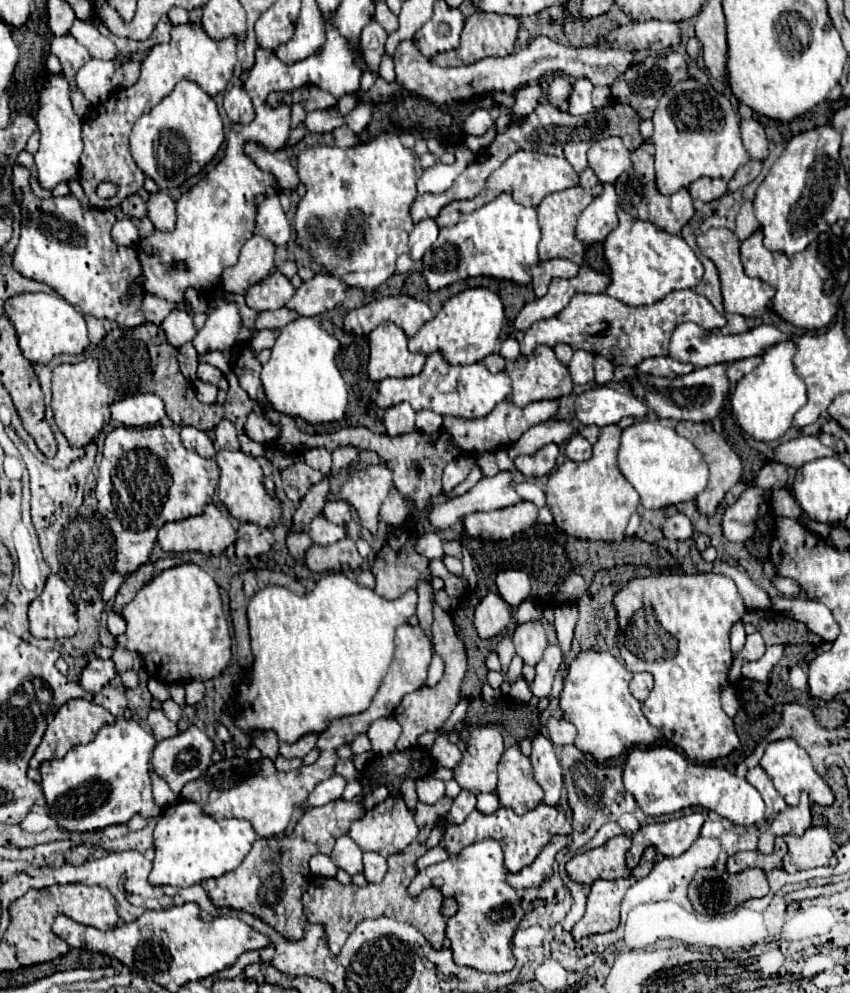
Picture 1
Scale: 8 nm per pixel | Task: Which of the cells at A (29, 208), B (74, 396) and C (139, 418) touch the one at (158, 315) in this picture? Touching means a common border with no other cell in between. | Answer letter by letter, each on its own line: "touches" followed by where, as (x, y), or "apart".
A: touches (141, 307)
B: touches (153, 323)
C: apart

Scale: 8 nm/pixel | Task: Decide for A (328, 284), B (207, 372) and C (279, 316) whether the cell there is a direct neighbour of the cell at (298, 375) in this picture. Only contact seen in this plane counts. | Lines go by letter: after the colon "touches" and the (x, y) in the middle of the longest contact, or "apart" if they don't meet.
A: touches (308, 316)
B: apart
C: touches (287, 324)

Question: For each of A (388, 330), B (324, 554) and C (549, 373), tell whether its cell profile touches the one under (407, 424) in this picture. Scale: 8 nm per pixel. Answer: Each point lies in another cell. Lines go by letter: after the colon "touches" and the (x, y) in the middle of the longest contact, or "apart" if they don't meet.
A: apart
B: apart
C: apart

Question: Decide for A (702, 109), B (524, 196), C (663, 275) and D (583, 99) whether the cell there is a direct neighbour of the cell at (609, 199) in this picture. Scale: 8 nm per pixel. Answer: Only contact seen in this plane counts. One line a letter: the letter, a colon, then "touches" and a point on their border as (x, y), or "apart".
A: apart
B: apart
C: touches (615, 228)
D: apart

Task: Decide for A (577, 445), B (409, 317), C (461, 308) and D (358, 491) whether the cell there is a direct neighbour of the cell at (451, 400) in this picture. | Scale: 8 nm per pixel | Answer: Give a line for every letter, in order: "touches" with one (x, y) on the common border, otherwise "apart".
A: apart
B: apart
C: touches (448, 362)
D: apart

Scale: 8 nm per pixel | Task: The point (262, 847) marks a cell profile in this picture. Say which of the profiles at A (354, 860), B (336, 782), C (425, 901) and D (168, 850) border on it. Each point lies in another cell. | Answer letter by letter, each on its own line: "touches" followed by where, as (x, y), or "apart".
A: touches (335, 841)
B: touches (324, 804)
C: touches (302, 903)
D: touches (231, 870)

